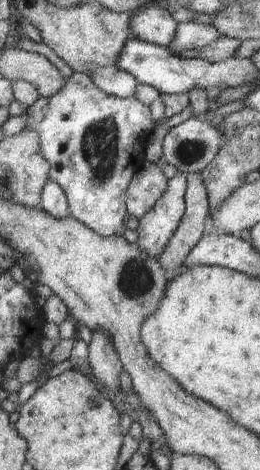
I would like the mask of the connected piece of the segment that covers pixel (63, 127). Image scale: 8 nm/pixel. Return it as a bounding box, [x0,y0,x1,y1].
[26,72,193,237]

